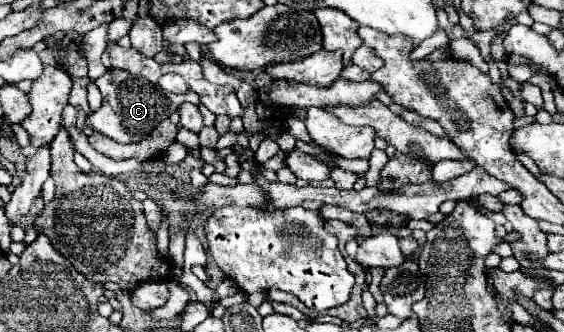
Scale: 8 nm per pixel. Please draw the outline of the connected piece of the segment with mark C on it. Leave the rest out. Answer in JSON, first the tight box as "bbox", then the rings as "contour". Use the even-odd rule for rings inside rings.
{"bbox":[87,70,199,144],"contour":[[[109,70],[95,82],[99,82],[99,86],[101,86],[103,106],[97,112],[93,112],[87,122],[93,126],[93,130],[97,130],[121,144],[141,142],[143,138],[147,138],[149,132],[159,122],[163,122],[171,112],[175,112],[179,108],[179,104],[183,104],[183,102],[199,104],[199,96],[191,90],[185,94],[169,94],[169,92],[161,90],[157,84],[145,82],[145,78],[129,74],[125,70]],[[111,94],[113,94],[113,102],[107,100]]]}

